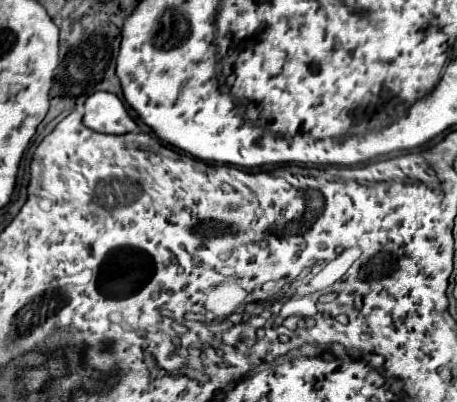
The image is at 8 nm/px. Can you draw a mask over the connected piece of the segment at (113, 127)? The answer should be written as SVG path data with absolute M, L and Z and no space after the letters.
M106 91L92 93L84 103L84 125L98 133L124 135L136 129L124 103Z

